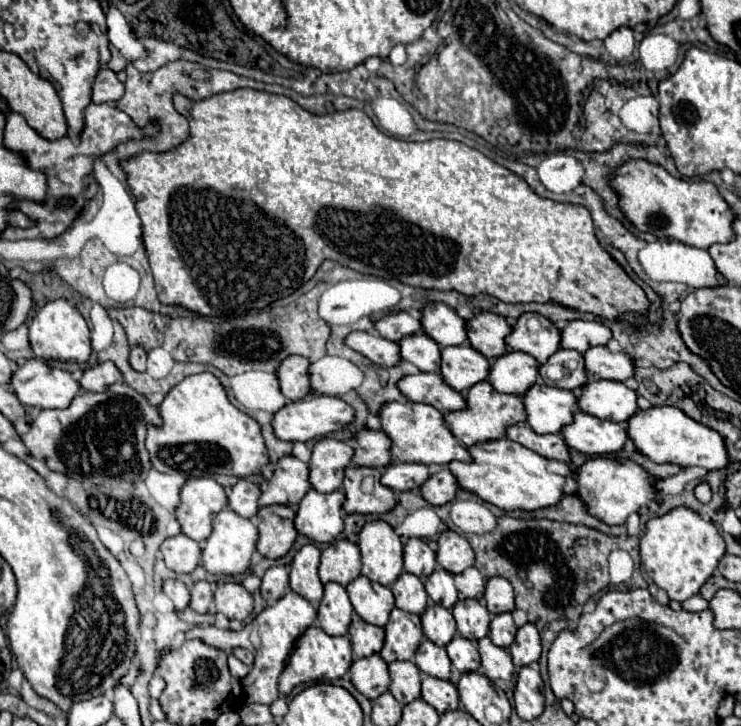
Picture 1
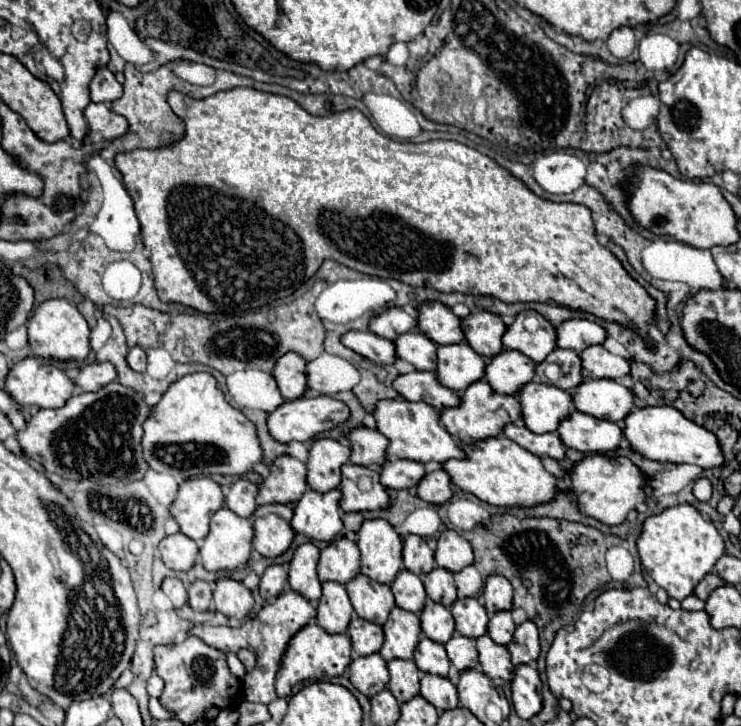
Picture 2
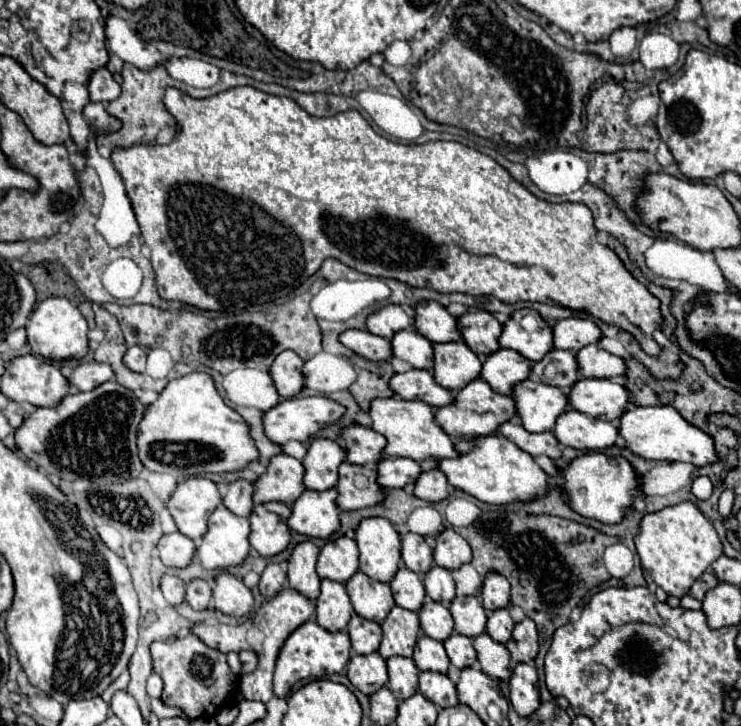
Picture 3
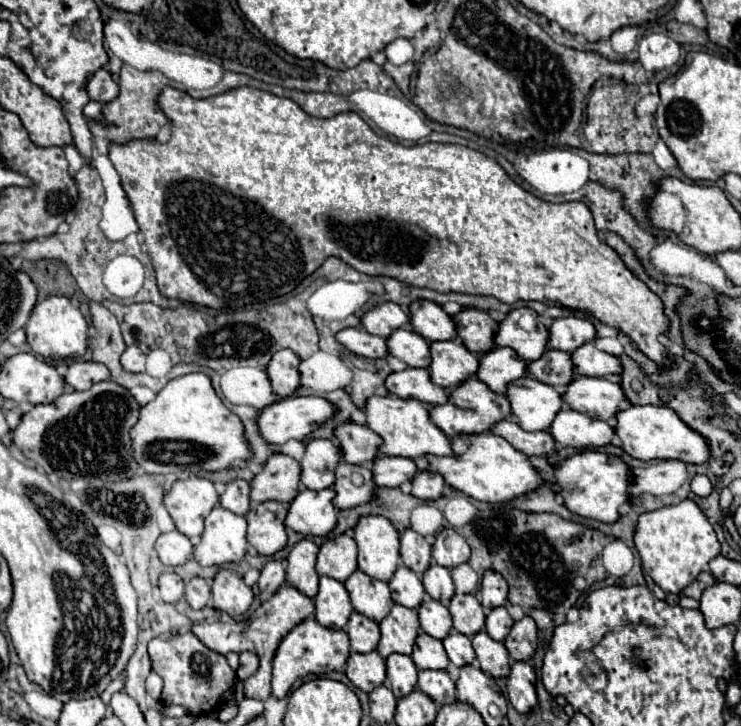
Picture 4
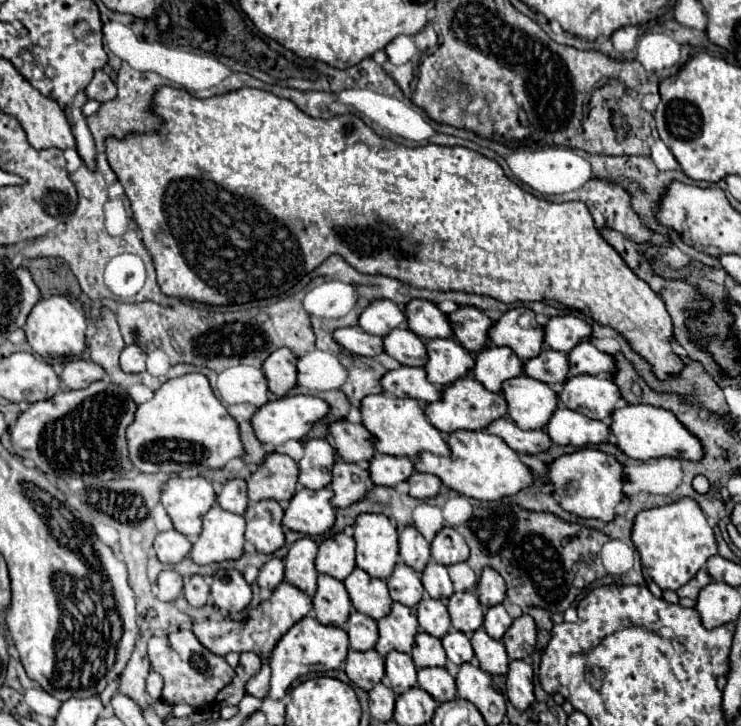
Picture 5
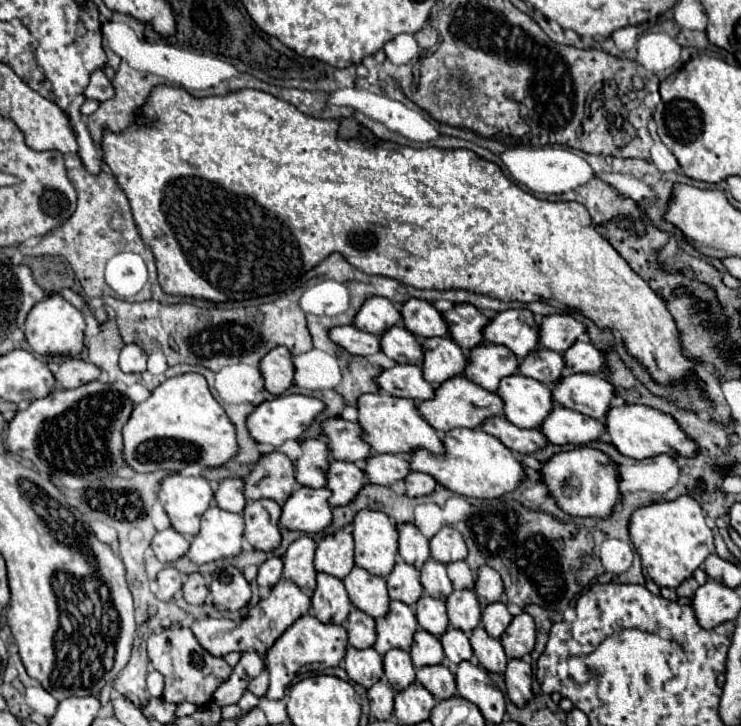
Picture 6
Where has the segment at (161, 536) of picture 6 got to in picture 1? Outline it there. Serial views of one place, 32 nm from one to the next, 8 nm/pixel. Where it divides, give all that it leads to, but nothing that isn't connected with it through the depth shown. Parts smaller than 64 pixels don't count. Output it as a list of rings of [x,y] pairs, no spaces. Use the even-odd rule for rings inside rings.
[[[178,534],[174,538],[164,540],[160,552],[170,570],[174,570],[176,574],[190,574],[200,564],[202,548],[198,542],[190,540],[188,536]]]

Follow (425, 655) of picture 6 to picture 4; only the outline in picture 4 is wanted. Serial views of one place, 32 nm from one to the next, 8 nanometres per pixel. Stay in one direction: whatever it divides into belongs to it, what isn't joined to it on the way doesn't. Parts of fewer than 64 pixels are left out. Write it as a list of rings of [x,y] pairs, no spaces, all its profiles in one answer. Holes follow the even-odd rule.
[[[428,634],[418,636],[412,660],[418,670],[446,670],[448,666],[448,656],[444,652],[442,642]]]

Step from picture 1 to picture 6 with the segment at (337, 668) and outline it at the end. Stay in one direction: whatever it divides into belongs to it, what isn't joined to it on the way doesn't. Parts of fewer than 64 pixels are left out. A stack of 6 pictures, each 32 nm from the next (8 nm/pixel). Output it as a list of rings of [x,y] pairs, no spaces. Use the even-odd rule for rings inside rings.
[[[306,614],[298,618],[270,648],[268,664],[270,664],[270,700],[282,700],[286,696],[286,688],[290,682],[304,670],[306,664],[320,662],[328,668],[334,668],[340,664],[340,660],[346,654],[348,636],[346,630],[338,624],[322,624],[314,616]]]

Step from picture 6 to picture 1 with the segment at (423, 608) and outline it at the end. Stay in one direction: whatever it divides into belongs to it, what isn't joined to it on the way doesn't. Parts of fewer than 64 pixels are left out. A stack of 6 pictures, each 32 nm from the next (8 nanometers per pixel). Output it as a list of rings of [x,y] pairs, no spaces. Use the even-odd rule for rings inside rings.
[[[428,602],[426,612],[420,616],[424,634],[436,646],[446,646],[456,634],[456,622],[452,620],[452,612],[440,604]]]

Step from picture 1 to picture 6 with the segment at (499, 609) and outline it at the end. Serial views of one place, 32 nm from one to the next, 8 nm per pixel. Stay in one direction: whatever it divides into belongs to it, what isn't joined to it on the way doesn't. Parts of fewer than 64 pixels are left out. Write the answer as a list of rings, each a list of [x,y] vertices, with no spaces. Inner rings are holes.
[[[480,568],[478,572],[478,580],[476,580],[476,596],[478,596],[478,602],[480,606],[488,606],[488,604],[494,604],[494,602],[500,602],[502,600],[502,594],[504,594],[504,584],[500,580],[500,574],[494,570],[494,568]]]

